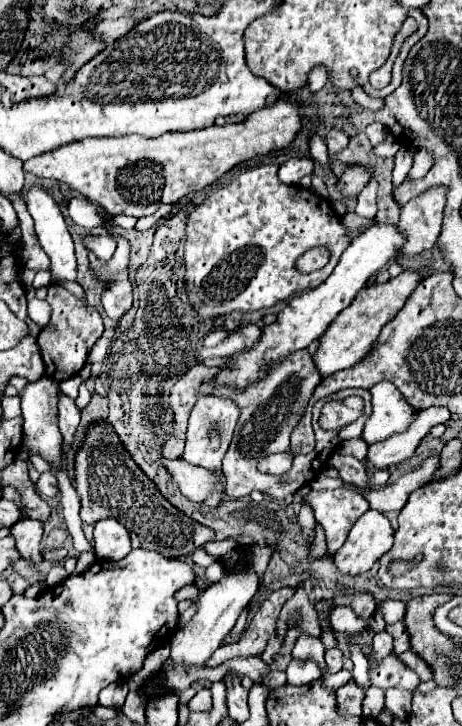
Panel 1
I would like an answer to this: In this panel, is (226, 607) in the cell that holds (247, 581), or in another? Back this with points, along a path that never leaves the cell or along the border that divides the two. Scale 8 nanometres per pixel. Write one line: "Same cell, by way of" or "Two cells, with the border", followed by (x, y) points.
Same cell, by way of (224, 605)

